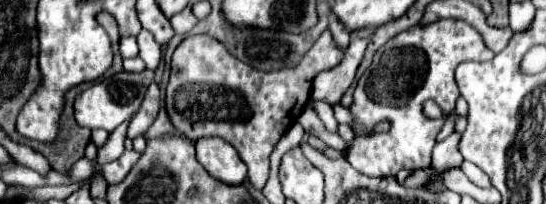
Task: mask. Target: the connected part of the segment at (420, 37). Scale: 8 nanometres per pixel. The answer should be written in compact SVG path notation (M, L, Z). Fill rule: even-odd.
M441 19L433 25L427 27L411 27L393 39L389 39L373 59L373 65L367 69L363 79L357 83L355 93L353 93L353 105L349 107L351 113L355 115L357 129L363 133L355 137L353 147L347 153L347 161L353 163L357 171L369 177L387 177L387 175L397 175L403 167L405 169L427 169L431 165L431 149L435 145L435 137L441 131L445 119L427 119L421 111L423 101L435 99L439 107L443 109L443 115L449 115L455 109L455 103L459 99L459 89L455 83L455 69L461 61L491 61L495 53L483 43L481 33L471 27L467 21L457 21L457 19ZM387 119L391 129L387 133L375 133L373 127Z

